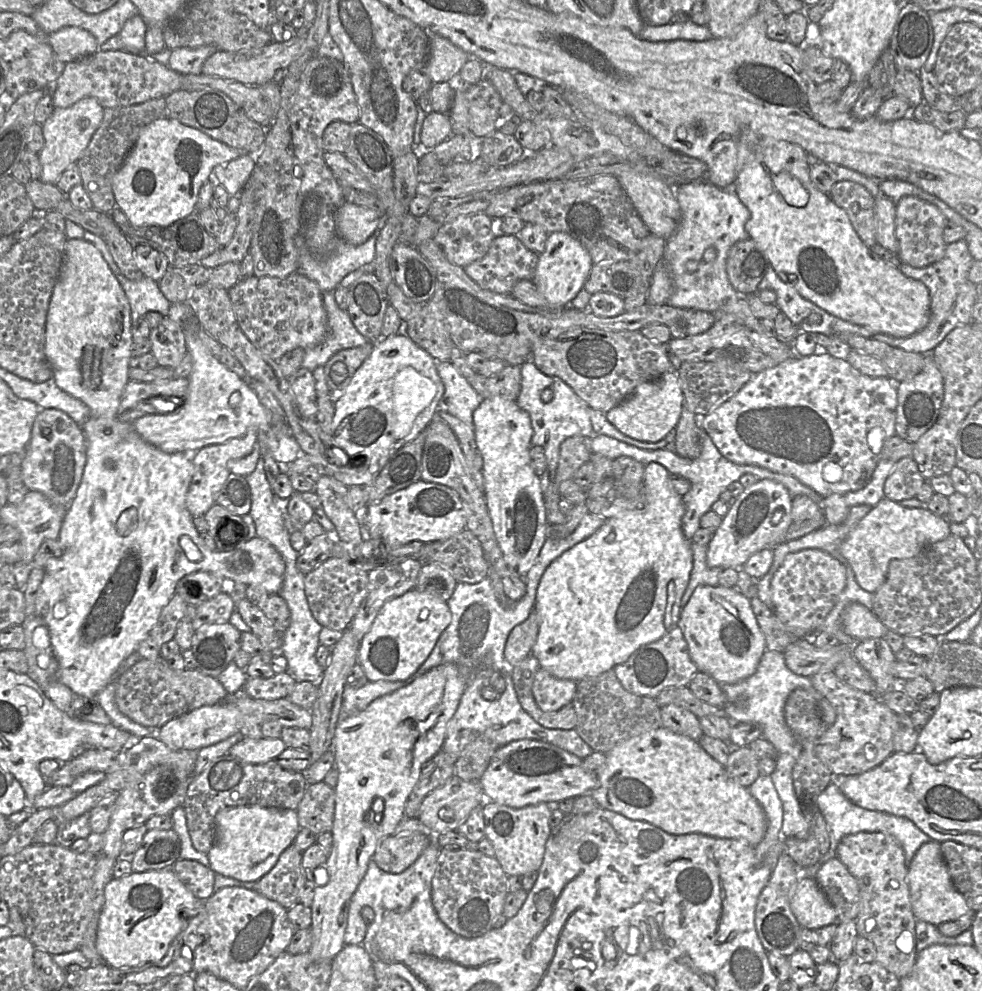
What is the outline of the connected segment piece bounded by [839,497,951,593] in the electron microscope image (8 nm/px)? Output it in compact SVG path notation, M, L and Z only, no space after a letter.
M884 497L849 532L839 552L851 565L859 586L875 593L886 580L891 560L914 557L950 534L950 522L946 517L937 516L929 509L905 507Z

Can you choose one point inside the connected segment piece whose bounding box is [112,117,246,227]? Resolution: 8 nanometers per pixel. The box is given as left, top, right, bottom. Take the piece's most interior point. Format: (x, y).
(158, 184)

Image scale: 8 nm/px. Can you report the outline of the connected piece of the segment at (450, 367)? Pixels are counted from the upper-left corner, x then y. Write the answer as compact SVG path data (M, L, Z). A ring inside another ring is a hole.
M437 361L437 371L444 385L438 411L445 411L473 427L473 412L483 397L450 361Z

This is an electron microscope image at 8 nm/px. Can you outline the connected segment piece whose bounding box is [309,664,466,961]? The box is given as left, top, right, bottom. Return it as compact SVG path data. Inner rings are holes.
M440 665L408 685L375 699L359 714L339 721L331 749L335 755L335 768L339 777L335 787L335 814L331 831L333 847L327 858L330 877L325 886L313 888L314 898L310 907L313 943L309 954L313 959L333 961L345 946L344 935L351 898L362 881L378 844L384 838L392 836L405 817L407 800L420 778L423 766L442 750L448 723L458 708L465 687L466 680L456 665Z

